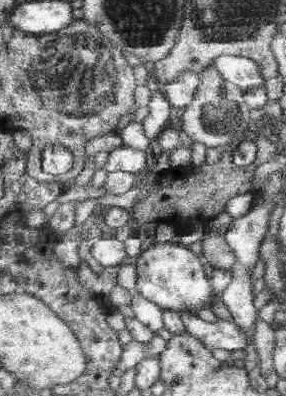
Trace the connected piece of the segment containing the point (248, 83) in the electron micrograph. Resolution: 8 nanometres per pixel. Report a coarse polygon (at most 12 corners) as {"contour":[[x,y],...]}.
{"contour":[[221,56],[213,65],[244,92],[266,82],[246,57]]}

